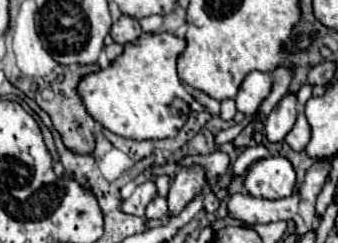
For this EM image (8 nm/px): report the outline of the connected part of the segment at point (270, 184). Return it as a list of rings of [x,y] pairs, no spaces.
[[[270,156],[254,162],[244,178],[244,188],[260,198],[286,198],[292,194],[296,172],[284,156]]]

